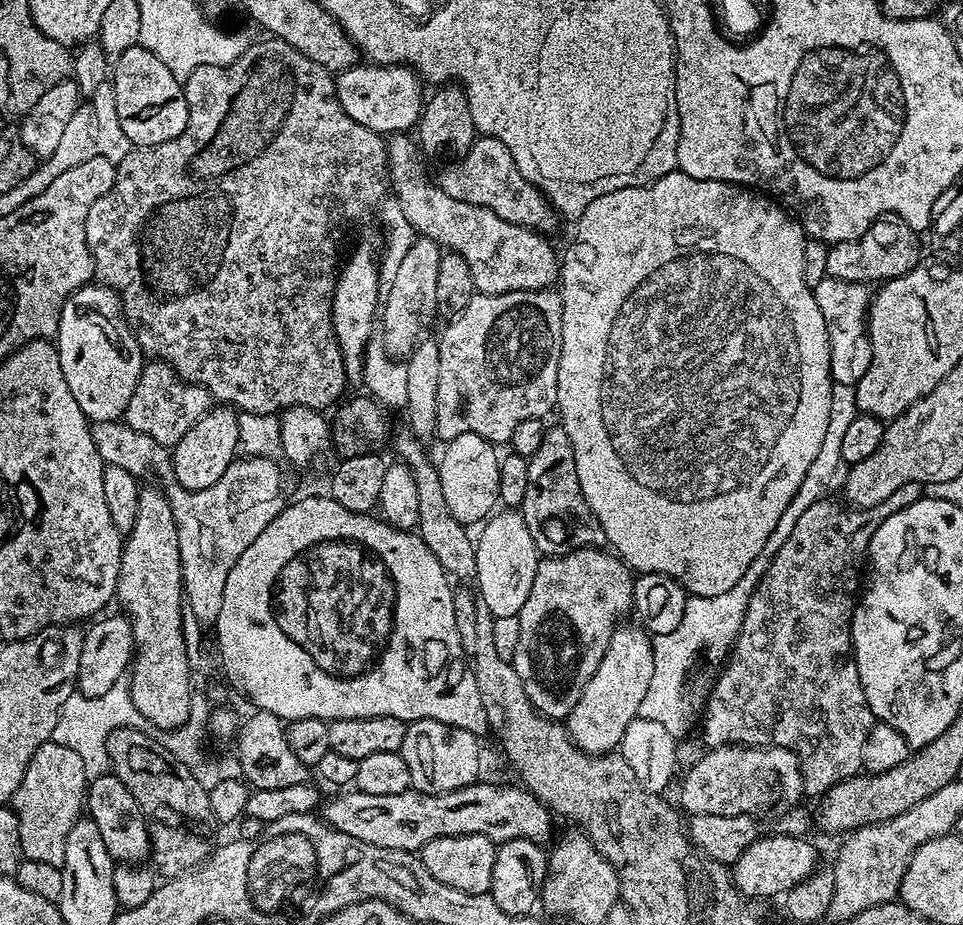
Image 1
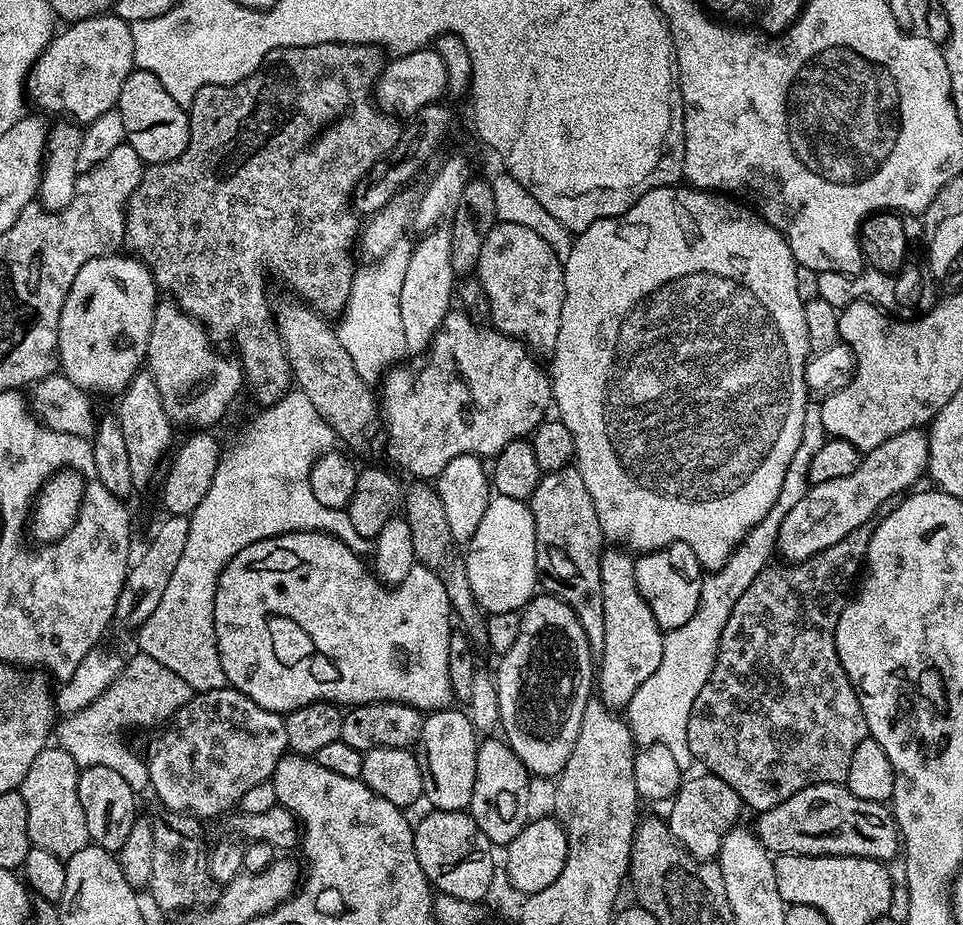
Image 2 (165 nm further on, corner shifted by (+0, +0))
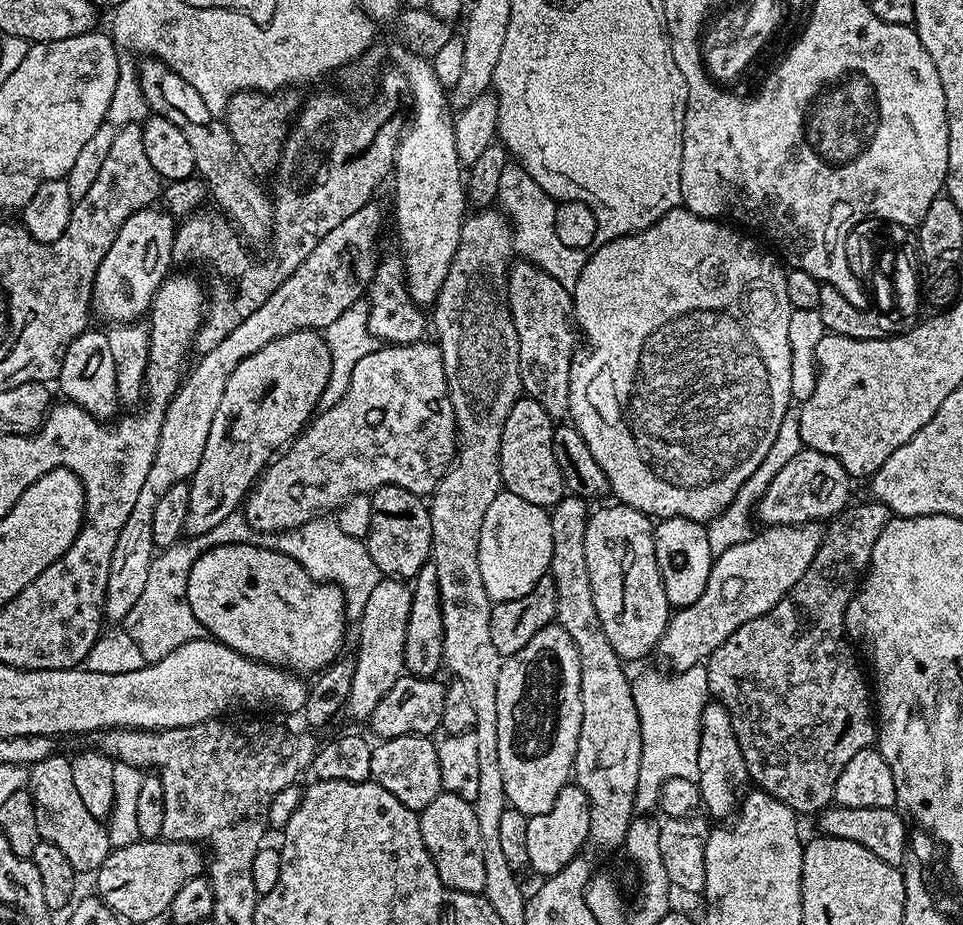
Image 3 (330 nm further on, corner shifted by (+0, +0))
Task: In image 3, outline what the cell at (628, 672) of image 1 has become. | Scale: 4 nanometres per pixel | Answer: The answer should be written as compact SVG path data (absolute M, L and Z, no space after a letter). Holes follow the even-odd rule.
M612 502L609 508L600 508L597 512L595 509L586 526L586 566L590 570L590 590L594 590L594 610L598 610L598 622L602 622L602 630L606 630L606 638L610 638L610 646L614 646L625 662L640 660L654 652L668 629L670 605L654 554L653 531L653 521L645 512L619 502Z

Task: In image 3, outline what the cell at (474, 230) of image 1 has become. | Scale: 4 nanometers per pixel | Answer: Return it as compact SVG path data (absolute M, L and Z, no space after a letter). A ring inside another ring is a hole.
M520 258L508 269L508 305L514 318L514 330L518 330L520 387L531 400L539 402L553 421L563 421L560 419L568 416L570 406L572 361L578 355L576 307L572 305L572 293L558 282L558 278L550 278L546 270Z

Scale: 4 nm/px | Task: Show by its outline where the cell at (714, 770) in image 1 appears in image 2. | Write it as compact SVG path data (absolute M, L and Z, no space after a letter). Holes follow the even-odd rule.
M711 774L703 775L696 776L693 780L685 779L681 783L675 794L674 810L671 811L666 823L677 844L682 845L691 856L695 857L696 860L712 860L719 857L720 843L723 842L725 834L731 832L734 825L739 821L736 819L740 816L742 802L738 798L738 794L730 786L726 786L726 782L722 782L722 778Z

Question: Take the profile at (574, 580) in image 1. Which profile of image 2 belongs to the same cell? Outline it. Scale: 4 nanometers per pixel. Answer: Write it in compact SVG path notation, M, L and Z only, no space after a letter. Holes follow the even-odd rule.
M536 594L528 601L520 618L520 633L514 646L505 656L499 657L500 669L494 672L494 683L500 707L499 727L504 728L503 739L533 777L555 778L566 766L578 738L582 714L594 692L594 653L588 645L582 622L566 602L557 596Z

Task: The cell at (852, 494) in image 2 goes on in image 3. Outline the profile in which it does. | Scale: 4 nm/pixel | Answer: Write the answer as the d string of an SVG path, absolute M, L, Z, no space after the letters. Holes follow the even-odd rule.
M820 522L774 524L760 531L715 557L702 598L688 608L678 608L671 613L658 652L673 664L676 672L707 661L738 626L766 614L766 610L787 596L802 574L806 574L810 562L814 562L826 535L825 525Z

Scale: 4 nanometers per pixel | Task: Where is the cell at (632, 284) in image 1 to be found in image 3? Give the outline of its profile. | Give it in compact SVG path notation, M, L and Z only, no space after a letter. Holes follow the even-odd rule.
M683 206L670 210L662 218L658 218L658 222L654 222L646 230L632 232L628 236L620 236L617 240L608 241L605 245L602 245L600 249L594 252L585 266L582 267L582 274L578 274L578 282L571 289L572 305L576 307L576 326L582 333L583 343L584 340L588 343L588 349L585 352L583 349L582 354L577 355L576 359L572 361L568 416L574 427L582 434L586 446L590 446L590 454L594 454L594 460L602 466L602 470L608 479L611 495L619 503L628 504L634 510L645 512L650 518L665 520L671 516L681 516L682 518L690 518L691 520L699 520L701 522L713 520L715 516L719 515L731 503L738 494L739 488L754 474L754 470L758 470L758 466L762 465L762 458L766 458L766 454L770 454L770 446L774 446L774 442L778 438L778 430L782 426L782 418L786 418L790 405L793 403L792 391L790 390L790 314L793 309L790 306L790 298L786 294L785 269L780 269L781 261L771 251L768 251L769 253L763 252L760 248L751 248L748 244L740 244L744 240L743 234L745 235L745 233L737 230L735 227L732 227L733 229L727 228L724 224L727 223L710 216L699 216Z

